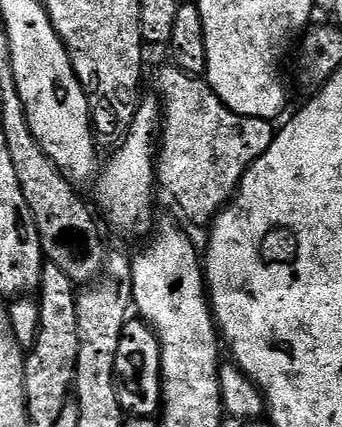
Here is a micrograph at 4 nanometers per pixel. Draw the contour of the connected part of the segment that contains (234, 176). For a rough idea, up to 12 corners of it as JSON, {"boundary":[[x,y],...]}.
{"boundary":[[156,76],[156,178],[207,229],[270,150],[207,79]]}

